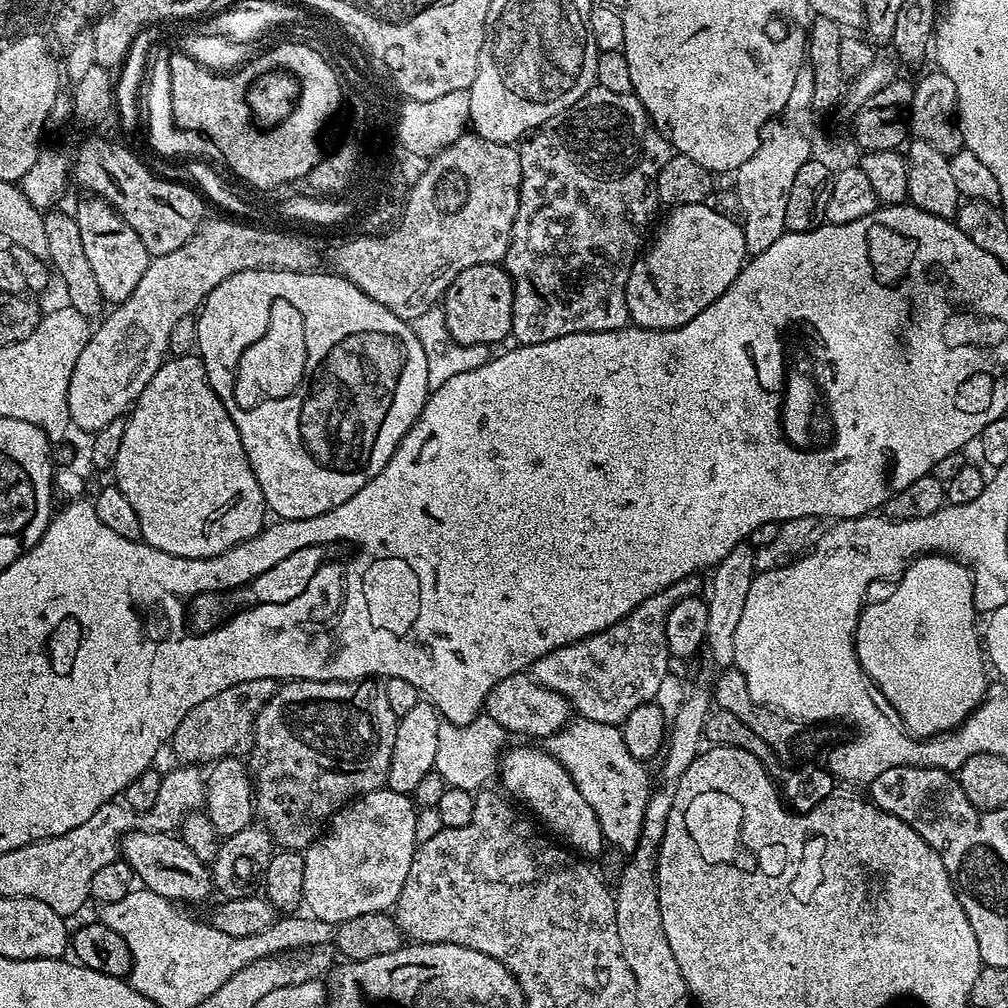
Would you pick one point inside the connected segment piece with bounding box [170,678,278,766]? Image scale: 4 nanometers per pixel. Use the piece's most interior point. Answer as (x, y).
(222, 726)

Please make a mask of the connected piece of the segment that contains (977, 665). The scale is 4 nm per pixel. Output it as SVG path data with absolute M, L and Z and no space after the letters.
M943 554L917 556L893 584L896 585L889 596L863 605L854 637L858 662L884 695L886 703L894 706L900 721L913 737L940 736L951 728L959 729L964 719L985 699L990 677L978 620L976 624L978 609L968 565Z

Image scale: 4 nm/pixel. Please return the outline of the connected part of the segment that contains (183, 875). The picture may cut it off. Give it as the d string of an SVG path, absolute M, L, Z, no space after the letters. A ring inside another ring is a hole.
M133 830L124 835L120 842L119 855L131 866L133 873L138 877L143 887L149 888L154 894L173 902L186 900L190 904L196 904L199 900L207 898L214 892L212 874L209 865L204 864L190 846L180 839L179 835L170 832L153 832L151 830Z

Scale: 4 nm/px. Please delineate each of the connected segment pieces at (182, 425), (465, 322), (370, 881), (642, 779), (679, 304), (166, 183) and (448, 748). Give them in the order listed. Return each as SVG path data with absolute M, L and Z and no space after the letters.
M199 355L190 356L172 356L165 359L164 365L150 378L146 390L136 399L135 404L130 409L130 415L127 417L122 434L122 446L118 446L118 454L114 465L116 472L115 487L126 494L130 501L130 506L134 506L134 514L138 514L138 526L144 543L162 550L166 554L174 554L178 558L210 558L254 538L266 526L266 505L262 486L250 466L250 458L246 458L246 450L242 446L242 438L238 434L238 426L230 418L224 403L218 398L218 394L210 386L208 381L208 371L206 366L200 360Z
M479 264L470 266L470 270L462 270L454 282L445 290L442 307L446 326L450 334L460 344L486 344L495 346L499 340L512 336L512 280L500 264Z
M389 788L376 789L349 801L332 816L325 832L308 845L303 862L303 905L316 920L333 926L362 914L389 911L405 885L410 862L418 847L416 838L417 807L407 794Z
M580 716L571 719L554 735L545 737L542 746L567 768L578 792L593 807L605 841L622 846L625 853L635 852L640 844L642 819L651 796L652 781L645 763L628 752L621 729L615 724L594 722Z
M705 202L672 208L664 220L664 225L657 230L652 245L649 248L647 245L642 254L637 255L636 263L630 270L630 278L626 282L628 319L635 327L677 328L690 322L690 318L702 314L702 310L706 310L710 302L717 300L744 269L750 253L743 227L710 205L711 203Z
M88 140L76 156L74 152L74 180L89 188L93 197L105 200L141 236L152 256L178 250L206 220L205 201L195 187L149 172L130 149L112 140Z
M486 714L476 716L466 725L441 721L434 770L442 776L449 787L471 792L479 791L487 785L485 783L488 779L495 777L506 739L508 733L505 729Z

